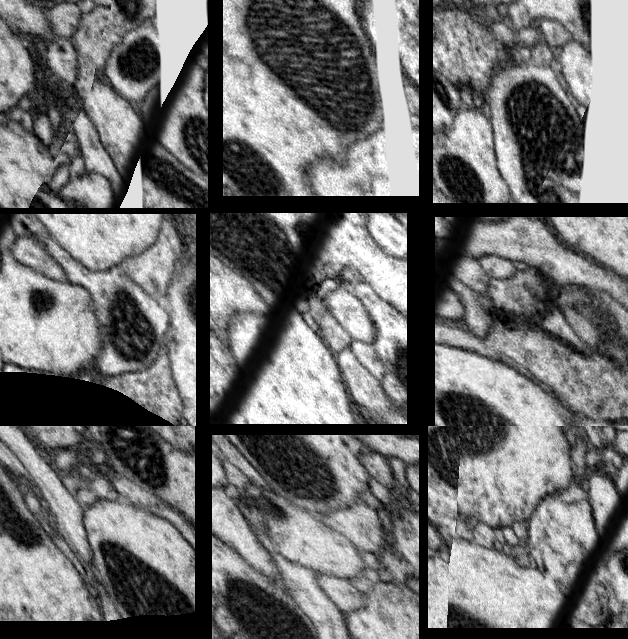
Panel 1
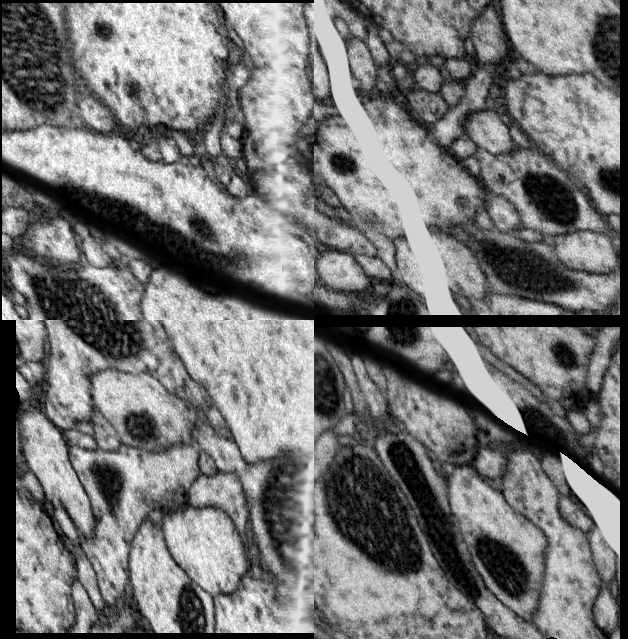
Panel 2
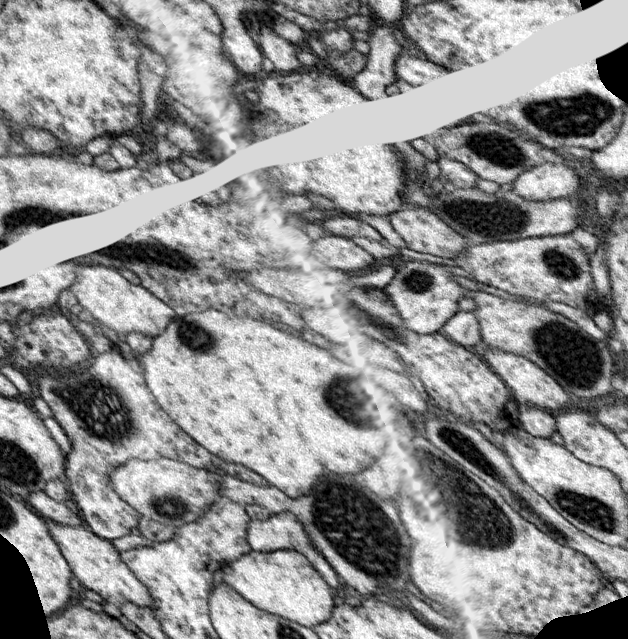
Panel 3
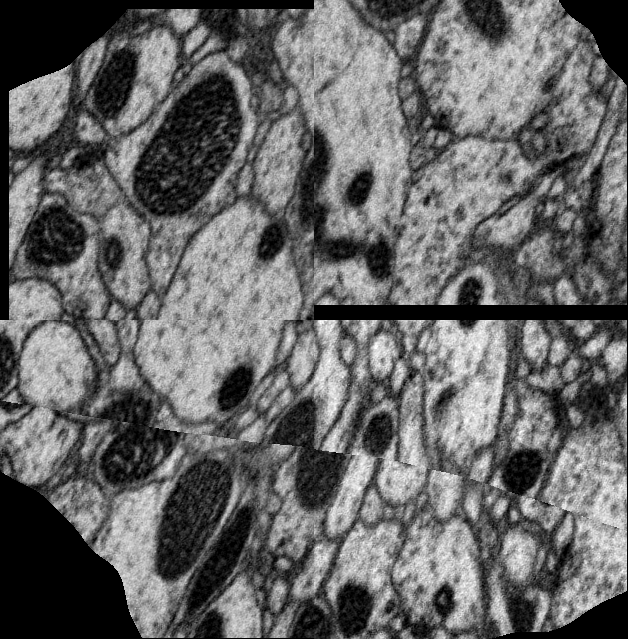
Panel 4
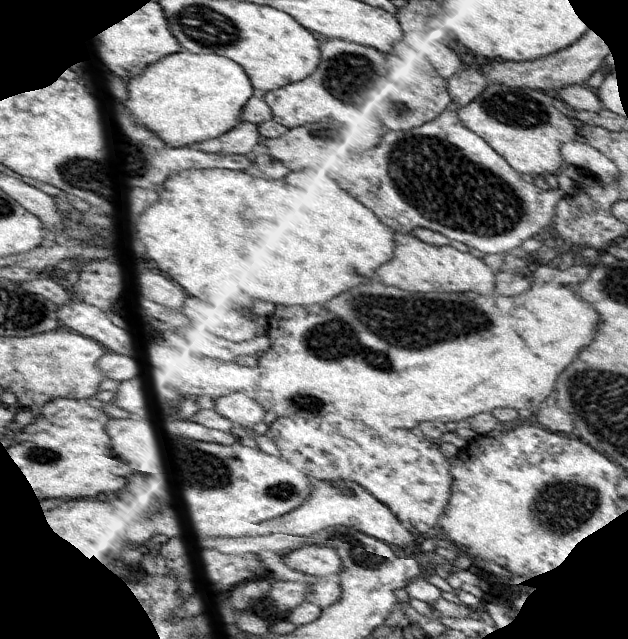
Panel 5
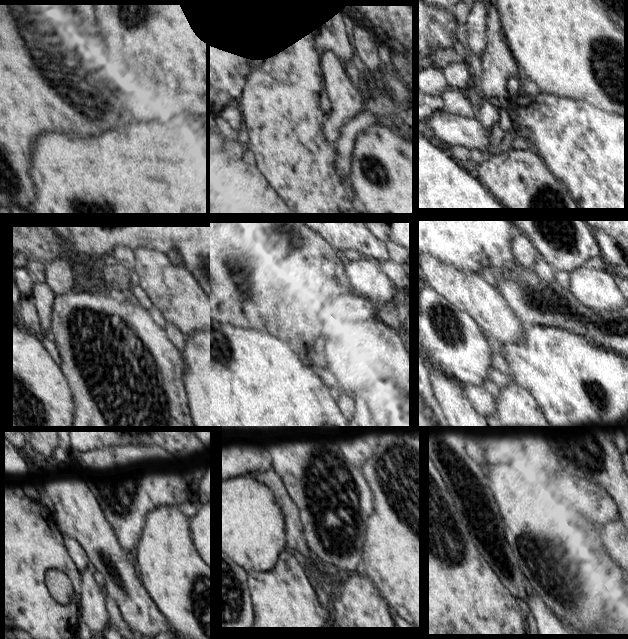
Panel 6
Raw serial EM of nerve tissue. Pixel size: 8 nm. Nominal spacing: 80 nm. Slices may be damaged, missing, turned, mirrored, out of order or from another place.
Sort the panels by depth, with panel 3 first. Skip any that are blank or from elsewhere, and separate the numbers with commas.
3, 2, 6, 4, 5, 1

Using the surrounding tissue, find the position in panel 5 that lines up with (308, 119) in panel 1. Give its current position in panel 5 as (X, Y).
(604, 363)

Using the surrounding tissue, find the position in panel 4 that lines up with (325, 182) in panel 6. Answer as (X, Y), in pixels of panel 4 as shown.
(433, 248)

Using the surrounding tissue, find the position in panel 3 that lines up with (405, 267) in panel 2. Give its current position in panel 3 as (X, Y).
(413, 239)

